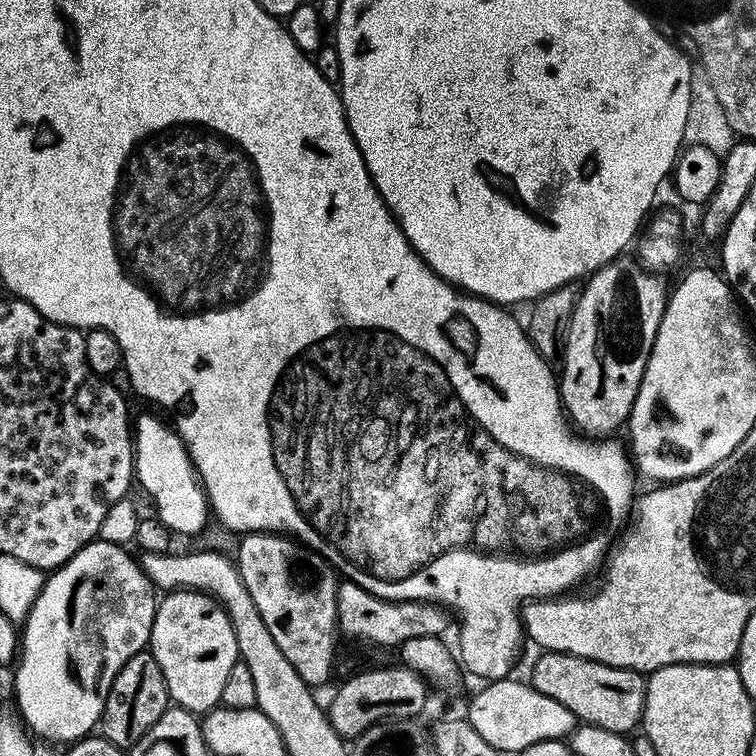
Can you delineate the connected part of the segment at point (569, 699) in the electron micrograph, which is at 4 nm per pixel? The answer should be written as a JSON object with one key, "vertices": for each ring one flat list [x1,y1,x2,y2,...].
{"vertices":[[550,652,541,657,532,672,530,684,547,698,566,706,576,715,577,721,621,734,629,734,641,727,648,693,645,677,641,673,611,668,561,652]]}

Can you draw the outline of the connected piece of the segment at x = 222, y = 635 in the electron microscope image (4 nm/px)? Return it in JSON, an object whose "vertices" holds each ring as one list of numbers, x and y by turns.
{"vertices":[[177,590,165,598,157,605,155,622,176,624,176,640,160,640,160,628,154,628,150,651,166,678,169,699,192,715,207,715,221,705,226,682,241,659,235,628,222,606,204,593]]}

